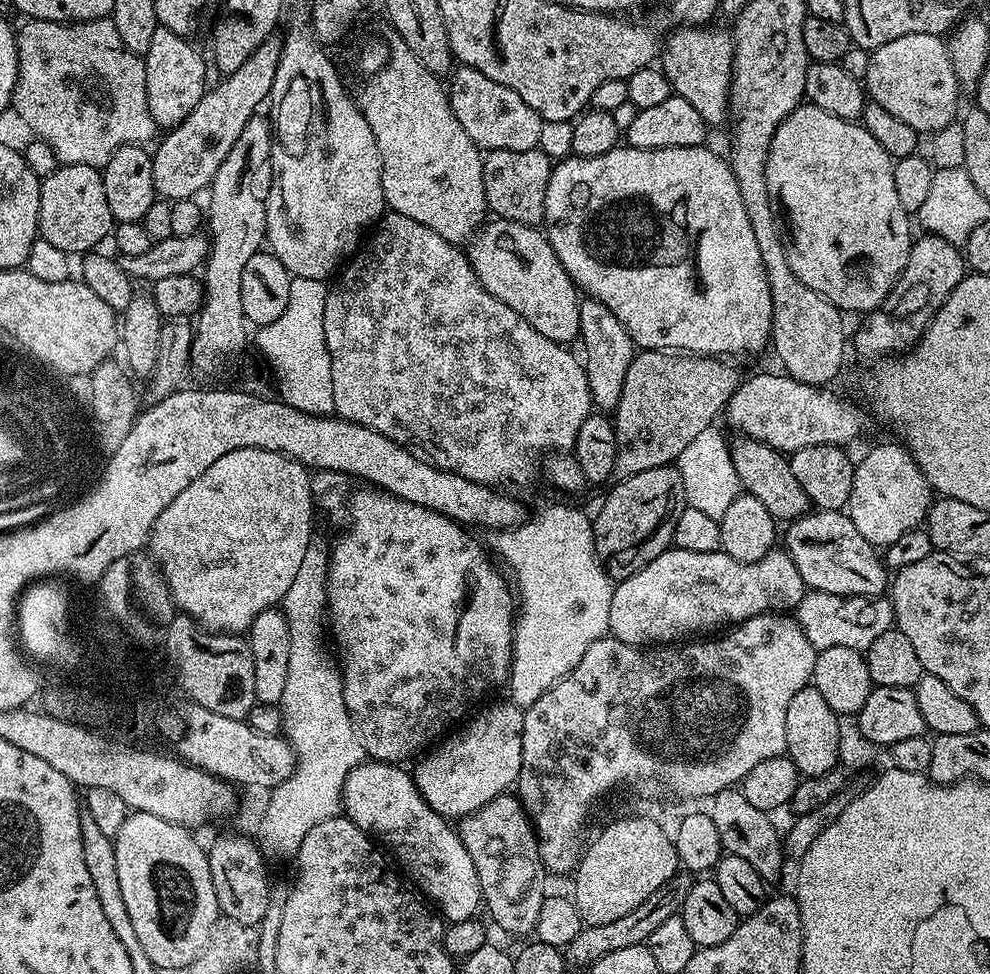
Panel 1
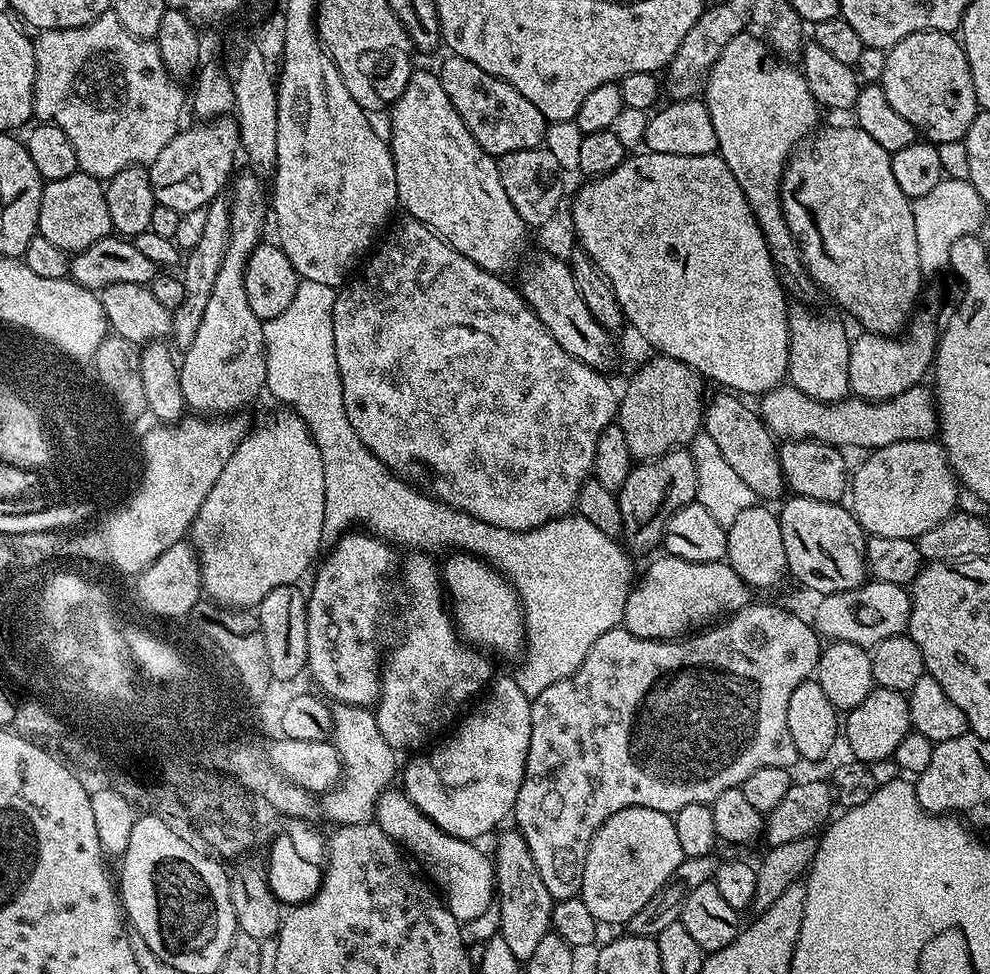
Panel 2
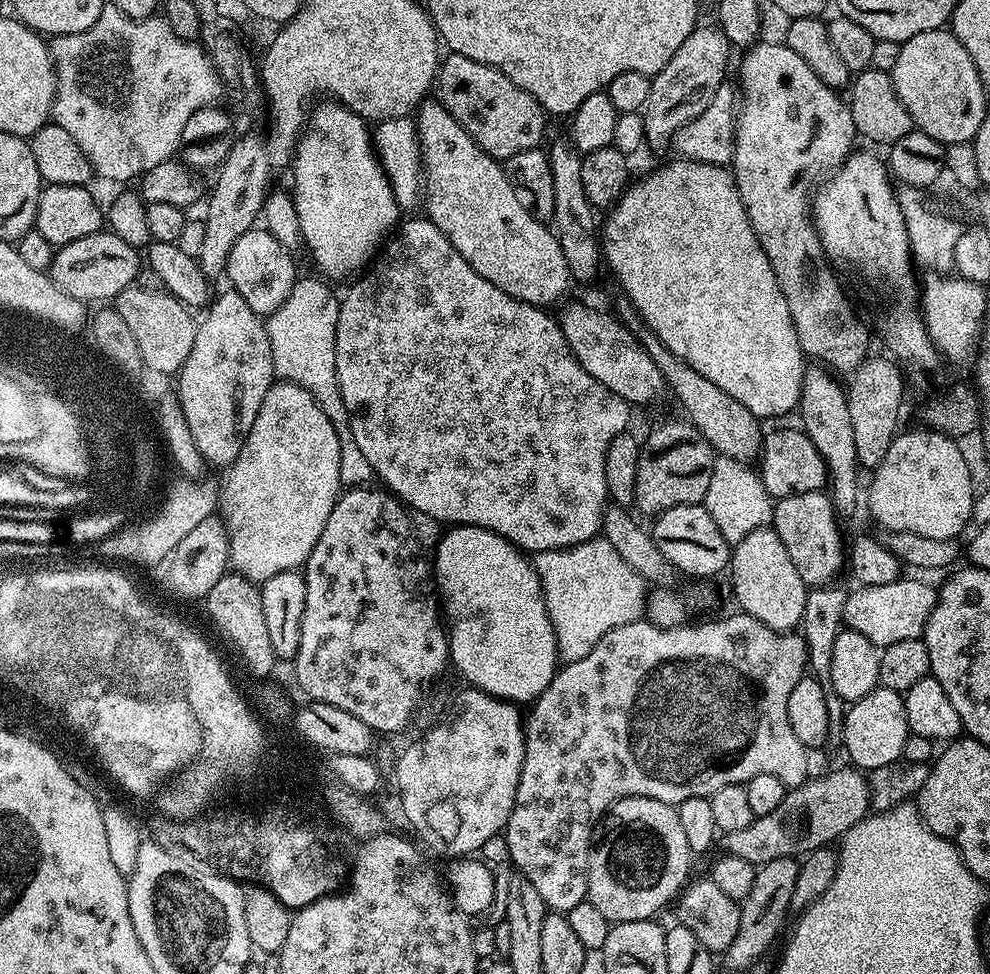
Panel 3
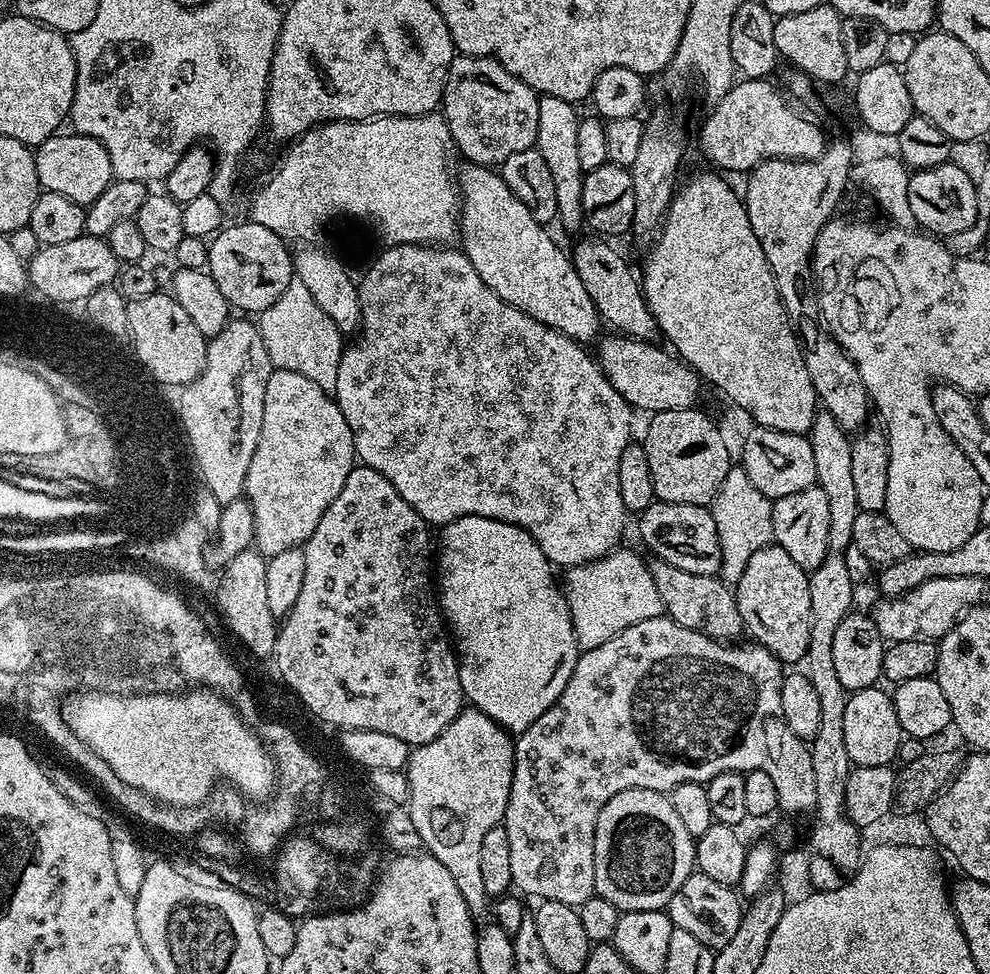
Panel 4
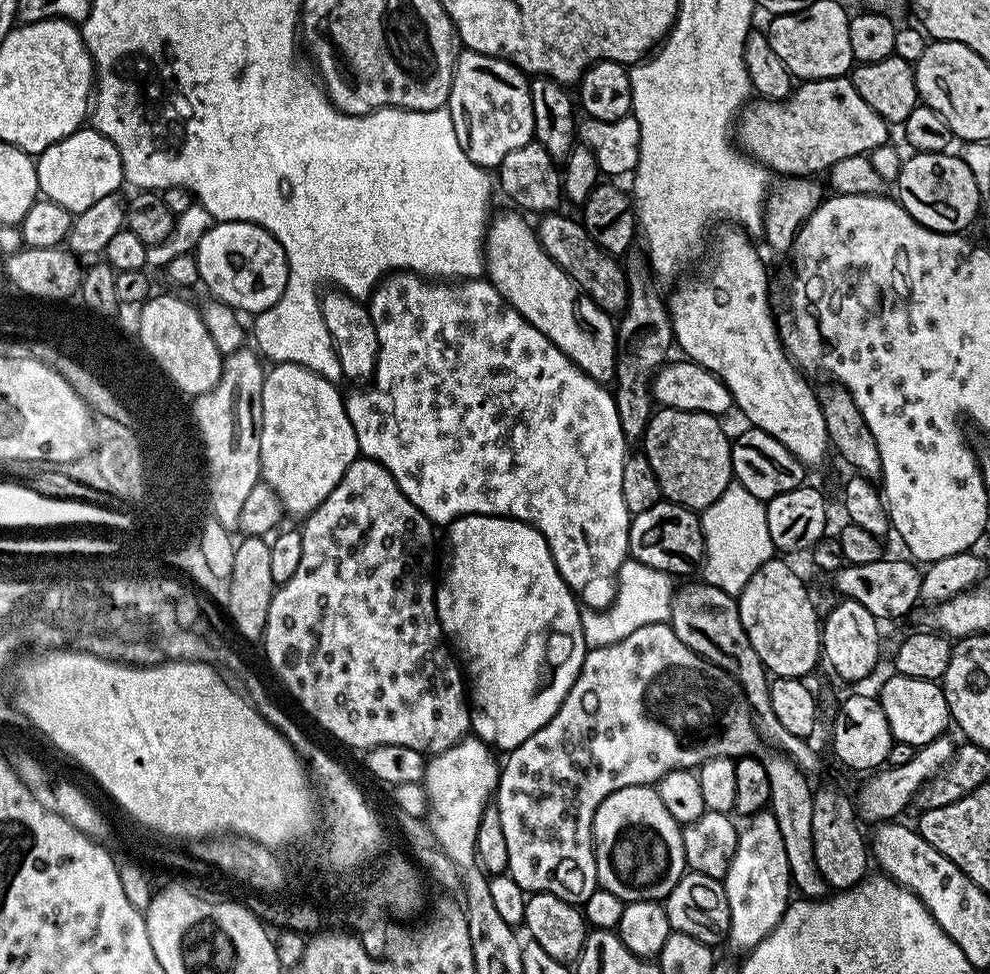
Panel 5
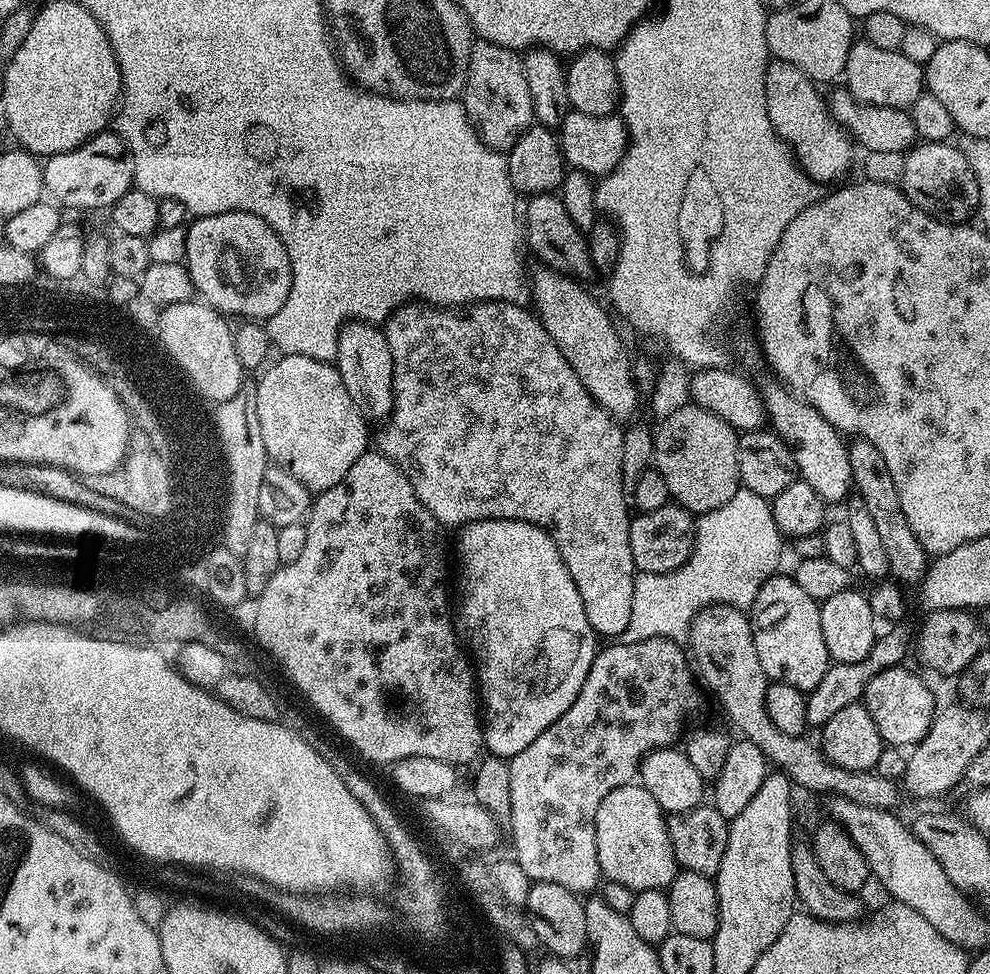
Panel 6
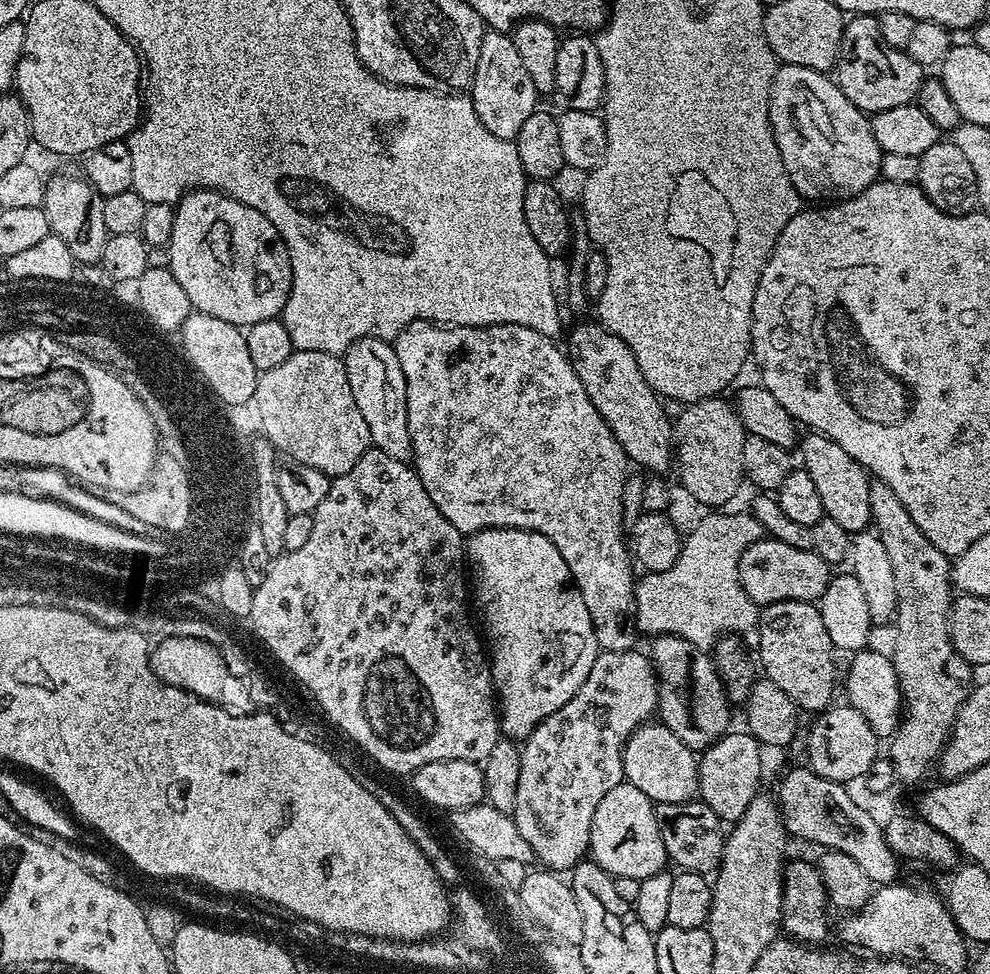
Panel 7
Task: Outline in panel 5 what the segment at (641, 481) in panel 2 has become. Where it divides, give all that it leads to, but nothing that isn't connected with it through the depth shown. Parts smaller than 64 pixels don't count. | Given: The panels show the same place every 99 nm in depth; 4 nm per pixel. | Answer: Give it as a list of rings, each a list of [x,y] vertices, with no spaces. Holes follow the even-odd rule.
[[[660,408],[653,411],[650,422],[644,431],[642,455],[654,466],[654,474],[658,474],[660,495],[667,503],[680,504],[684,508],[703,510],[722,498],[728,485],[733,483],[732,475],[732,440],[724,433],[721,417],[711,416],[705,412],[690,410],[674,410]]]

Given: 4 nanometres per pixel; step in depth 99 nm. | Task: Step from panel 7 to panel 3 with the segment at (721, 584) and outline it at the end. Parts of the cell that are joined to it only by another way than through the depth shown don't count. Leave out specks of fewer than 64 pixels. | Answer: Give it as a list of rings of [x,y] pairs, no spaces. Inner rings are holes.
[[[717,455],[714,474],[710,474],[710,490],[706,490],[704,509],[716,517],[726,542],[735,545],[750,534],[750,530],[766,528],[772,522],[774,497],[766,490],[759,471],[751,463],[743,464],[729,456]],[[597,538],[572,548],[537,552],[536,573],[554,626],[560,660],[586,658],[610,629],[632,624],[646,612],[646,583],[606,539]]]

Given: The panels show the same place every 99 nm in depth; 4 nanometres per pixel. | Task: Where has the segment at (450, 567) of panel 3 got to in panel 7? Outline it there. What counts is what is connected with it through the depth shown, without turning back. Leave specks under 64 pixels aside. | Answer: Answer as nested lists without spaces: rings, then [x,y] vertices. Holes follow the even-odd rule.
[[[487,528],[481,532],[473,532],[466,540],[466,560],[470,565],[471,575],[472,572],[476,575],[474,600],[475,603],[476,600],[480,603],[480,616],[484,619],[482,632],[486,637],[487,647],[490,649],[492,686],[498,701],[500,730],[507,739],[523,742],[550,714],[554,714],[559,708],[564,708],[566,702],[570,702],[570,698],[574,698],[574,694],[578,694],[578,686],[582,686],[582,682],[586,682],[586,674],[590,674],[590,666],[594,666],[598,655],[594,626],[590,622],[590,610],[586,610],[586,602],[582,602],[582,594],[572,581],[570,566],[566,566],[566,558],[562,558],[562,554],[558,554],[558,546],[554,546],[554,542],[550,542],[550,538],[546,538],[542,534],[527,532],[521,528]]]

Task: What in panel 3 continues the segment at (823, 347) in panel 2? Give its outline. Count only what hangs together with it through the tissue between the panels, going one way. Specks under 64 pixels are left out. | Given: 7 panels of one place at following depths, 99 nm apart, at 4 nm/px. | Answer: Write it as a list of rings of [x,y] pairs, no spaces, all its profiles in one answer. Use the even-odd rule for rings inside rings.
[[[823,366],[805,367],[804,384],[800,387],[799,416],[802,420],[800,422],[802,430],[814,442],[815,449],[822,455],[827,464],[828,488],[832,497],[832,504],[841,517],[850,515],[858,504],[858,474],[860,474],[860,467],[857,462],[857,446],[854,444],[854,428],[851,425],[848,393],[845,385],[827,368]]]

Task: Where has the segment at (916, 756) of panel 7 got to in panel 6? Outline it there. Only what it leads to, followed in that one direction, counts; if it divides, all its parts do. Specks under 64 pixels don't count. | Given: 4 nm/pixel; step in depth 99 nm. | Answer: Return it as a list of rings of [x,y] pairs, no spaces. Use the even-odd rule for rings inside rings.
[[[863,438],[853,440],[856,441],[848,444],[852,487],[855,495],[860,496],[862,502],[866,502],[866,510],[870,510],[870,519],[874,521],[880,541],[886,549],[888,571],[901,585],[919,585],[924,572],[928,569],[930,557],[914,538],[914,532],[906,522],[906,514],[902,514],[902,502],[898,502],[898,486],[894,486],[894,478],[890,478],[886,458],[878,454],[878,450],[869,440]]]

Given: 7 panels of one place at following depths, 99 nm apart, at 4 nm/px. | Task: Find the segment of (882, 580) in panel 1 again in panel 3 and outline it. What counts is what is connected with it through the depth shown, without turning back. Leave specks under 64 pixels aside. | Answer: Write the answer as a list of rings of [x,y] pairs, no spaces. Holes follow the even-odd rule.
[[[823,491],[794,494],[776,500],[772,510],[771,527],[776,529],[782,546],[790,553],[798,574],[809,586],[828,586],[846,564],[846,540],[840,537],[838,513],[831,495]],[[837,520],[837,521],[836,521]]]

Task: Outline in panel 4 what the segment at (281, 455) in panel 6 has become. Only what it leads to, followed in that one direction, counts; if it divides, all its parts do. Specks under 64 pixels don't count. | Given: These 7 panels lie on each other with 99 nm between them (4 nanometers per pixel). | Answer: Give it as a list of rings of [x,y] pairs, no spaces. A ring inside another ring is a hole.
[[[281,368],[273,370],[266,382],[266,402],[262,407],[261,433],[258,436],[257,449],[254,450],[254,458],[251,459],[250,468],[246,473],[243,490],[243,495],[246,497],[248,505],[250,505],[254,514],[255,547],[265,557],[282,554],[282,550],[301,547],[304,541],[310,538],[310,534],[314,534],[314,526],[318,526],[318,522],[322,518],[322,514],[326,514],[330,502],[334,502],[334,498],[338,498],[342,486],[346,486],[346,478],[352,472],[357,460],[352,431],[350,426],[346,426],[346,418],[342,414],[340,407],[337,406],[335,399],[329,393],[324,392],[322,386],[314,386],[314,382],[310,382],[310,378],[302,378],[302,374],[294,374],[290,370],[282,370]]]

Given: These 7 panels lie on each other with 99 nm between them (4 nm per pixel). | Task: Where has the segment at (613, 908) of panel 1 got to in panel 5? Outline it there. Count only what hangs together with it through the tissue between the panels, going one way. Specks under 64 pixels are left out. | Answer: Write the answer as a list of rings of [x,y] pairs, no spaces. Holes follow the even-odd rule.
[[[647,784],[614,790],[601,802],[592,823],[592,847],[596,849],[597,885],[625,902],[663,902],[686,871],[682,826],[666,810],[655,787]]]

